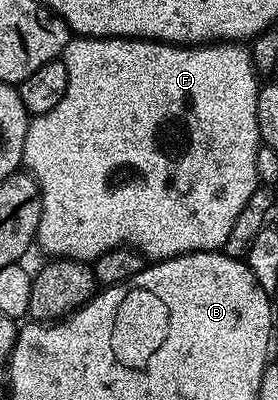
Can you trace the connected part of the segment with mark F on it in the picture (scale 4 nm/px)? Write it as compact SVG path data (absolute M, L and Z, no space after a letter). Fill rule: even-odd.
M76 35L69 40L67 47L63 51L62 59L66 63L66 71L68 72L66 95L59 101L58 107L54 107L52 110L46 111L37 117L32 117L29 120L28 130L26 131L26 142L23 144L23 168L36 178L36 182L40 188L40 194L42 195L42 215L38 223L35 244L37 246L41 245L48 253L46 254L47 256L74 259L87 263L91 263L102 255L106 255L106 251L110 251L111 249L134 249L138 253L143 253L145 258L151 259L153 262L165 261L167 257L181 257L184 253L207 253L209 251L223 250L226 239L230 235L230 227L234 227L234 219L238 219L238 214L242 211L242 207L246 207L246 199L250 199L250 195L254 195L254 191L258 188L258 182L256 180L256 156L262 142L260 140L260 132L258 131L258 115L256 114L258 74L256 68L252 66L251 52L240 43L170 45L166 41L146 41L143 37L82 37ZM128 168L132 168L136 172L136 178L133 181L124 181L121 185L112 185L112 176L119 169Z

